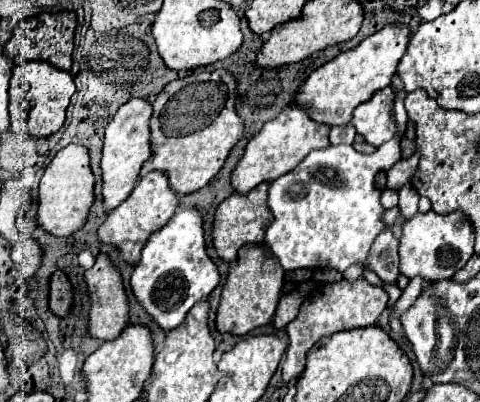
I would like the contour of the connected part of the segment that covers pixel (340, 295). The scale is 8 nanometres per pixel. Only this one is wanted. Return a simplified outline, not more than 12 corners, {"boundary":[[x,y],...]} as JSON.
{"boundary":[[326,284],[286,326],[284,384],[304,372],[304,356],[334,332],[376,324],[386,290]]}

